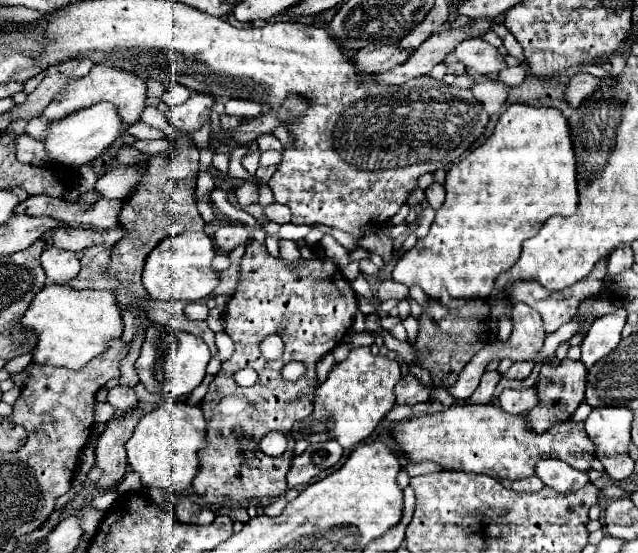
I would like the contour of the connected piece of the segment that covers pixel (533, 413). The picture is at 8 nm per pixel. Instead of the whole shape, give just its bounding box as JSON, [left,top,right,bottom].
[523,357,587,431]

